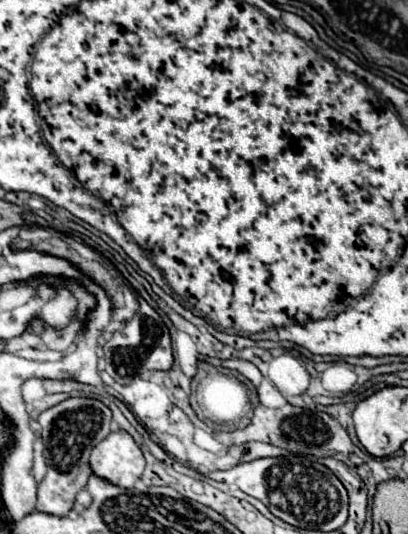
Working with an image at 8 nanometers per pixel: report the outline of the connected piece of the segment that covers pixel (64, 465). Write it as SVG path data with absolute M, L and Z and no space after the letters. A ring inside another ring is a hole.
M69 398L61 404L45 410L37 422L41 424L41 440L47 442L49 462L57 472L47 472L47 478L37 488L37 512L67 516L73 508L75 496L85 488L87 478L93 474L89 466L89 454L107 434L111 426L111 410L93 398ZM47 482L47 486L43 486Z

